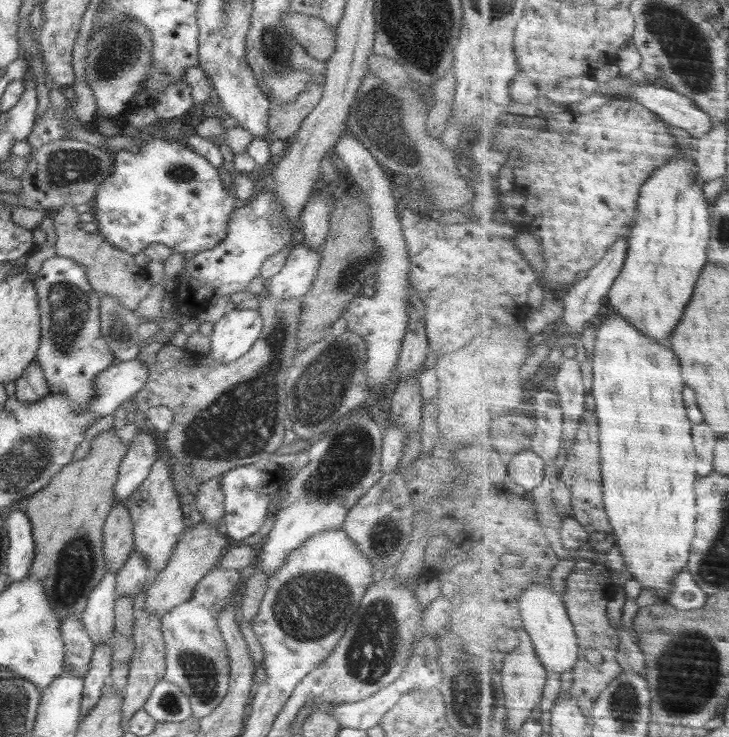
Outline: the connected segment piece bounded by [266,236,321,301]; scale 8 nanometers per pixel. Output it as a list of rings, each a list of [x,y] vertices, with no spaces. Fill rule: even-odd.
[[[298,236],[282,270],[266,281],[268,297],[300,301],[310,290],[320,263],[320,252],[305,245]]]

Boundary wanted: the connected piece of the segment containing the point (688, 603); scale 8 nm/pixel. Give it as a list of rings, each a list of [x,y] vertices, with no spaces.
[[[684,568],[676,578],[669,604],[682,610],[694,610],[706,606],[710,596],[698,586],[690,568]]]

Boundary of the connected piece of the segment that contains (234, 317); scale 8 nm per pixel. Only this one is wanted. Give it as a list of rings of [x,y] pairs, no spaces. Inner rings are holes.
[[[230,307],[214,323],[208,358],[228,364],[250,350],[263,329],[263,318],[259,309],[236,309]]]

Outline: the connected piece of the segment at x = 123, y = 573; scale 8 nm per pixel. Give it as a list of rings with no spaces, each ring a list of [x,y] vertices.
[[[132,552],[122,570],[116,576],[116,594],[118,598],[136,598],[147,582],[152,570],[148,568],[142,553]]]

